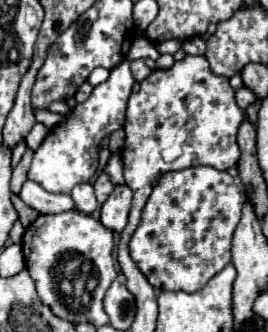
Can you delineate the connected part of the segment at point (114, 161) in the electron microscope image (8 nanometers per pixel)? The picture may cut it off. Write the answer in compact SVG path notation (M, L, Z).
M111 154L107 166L105 166L105 174L111 178L113 184L123 184L123 166L121 166L121 158L117 154Z

